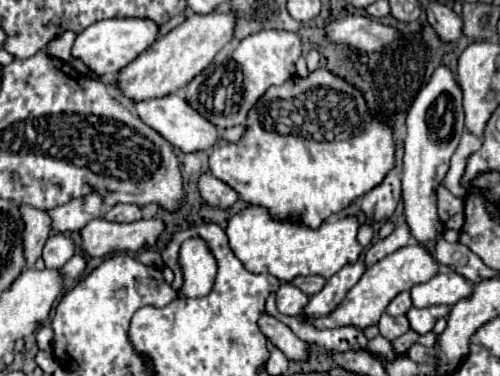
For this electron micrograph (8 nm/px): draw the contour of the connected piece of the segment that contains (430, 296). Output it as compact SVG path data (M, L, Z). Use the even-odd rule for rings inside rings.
M456 272L436 274L432 280L418 284L410 290L412 306L426 308L434 304L454 306L458 300L468 298L472 294L472 284Z

